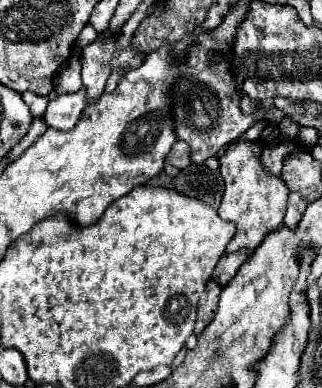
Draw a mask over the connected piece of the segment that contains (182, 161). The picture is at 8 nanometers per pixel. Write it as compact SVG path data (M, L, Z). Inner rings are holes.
M177 140L171 148L171 152L167 154L167 162L177 166L177 168L187 168L191 164L191 156L189 156L189 146L183 140Z

